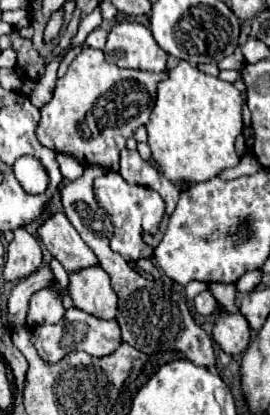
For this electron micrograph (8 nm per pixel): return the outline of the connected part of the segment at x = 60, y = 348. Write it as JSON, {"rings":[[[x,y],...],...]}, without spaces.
{"rings":[[[76,307],[68,309],[62,317],[60,323],[56,325],[38,325],[32,327],[32,345],[36,347],[38,355],[46,361],[46,363],[56,363],[60,359],[64,359],[68,353],[80,349],[90,353],[92,357],[106,357],[112,351],[116,351],[116,347],[122,343],[120,339],[120,327],[116,321],[104,321],[98,319],[94,315],[88,315]]]}

